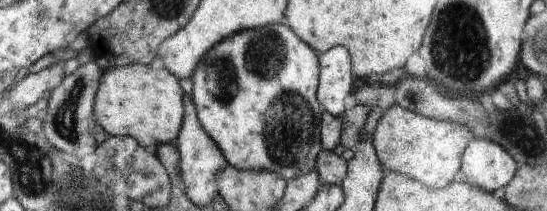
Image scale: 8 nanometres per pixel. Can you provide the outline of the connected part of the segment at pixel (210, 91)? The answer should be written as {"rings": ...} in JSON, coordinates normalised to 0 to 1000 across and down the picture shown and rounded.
{"rings":[[[517,109],[424,161],[366,275],[349,360],[360,555],[428,796],[505,815],[523,867],[576,796],[581,725],[590,711],[587,550],[592,531],[580,469],[585,351],[580,261]]]}

